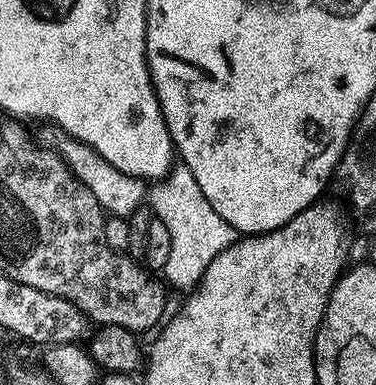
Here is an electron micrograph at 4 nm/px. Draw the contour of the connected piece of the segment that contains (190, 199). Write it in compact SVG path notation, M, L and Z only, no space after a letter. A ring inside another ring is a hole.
M182 165L174 166L165 179L150 188L149 206L154 211L154 218L165 221L165 229L169 229L169 237L173 240L169 261L165 261L161 272L162 278L182 293L190 293L202 282L213 259L237 242L237 232L221 213L217 213L217 209L213 209L213 205L209 205L193 173Z

